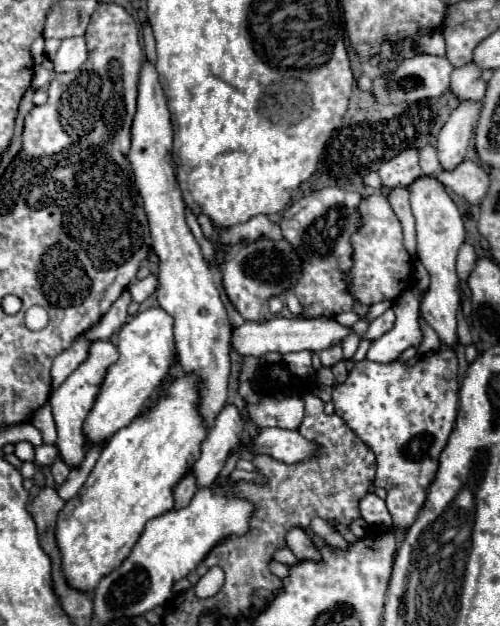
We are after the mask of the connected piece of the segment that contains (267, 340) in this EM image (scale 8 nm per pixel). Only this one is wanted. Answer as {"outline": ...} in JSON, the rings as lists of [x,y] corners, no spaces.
{"outline":[[[273,317],[269,321],[245,321],[239,327],[233,327],[231,333],[231,349],[239,355],[255,355],[263,357],[265,353],[277,351],[277,353],[291,353],[291,351],[321,351],[325,347],[331,347],[335,343],[341,343],[351,333],[349,327],[343,327],[335,323],[335,319],[321,321],[321,319],[285,319],[285,317]]]}

